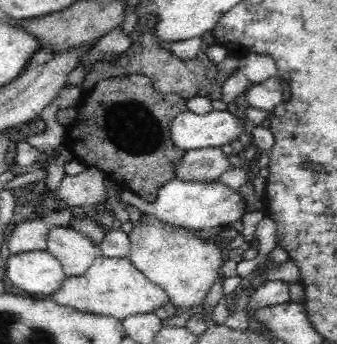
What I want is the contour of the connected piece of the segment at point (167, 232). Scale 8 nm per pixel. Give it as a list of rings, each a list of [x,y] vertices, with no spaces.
[[[144,215],[129,234],[131,249],[128,259],[138,272],[164,291],[167,302],[177,312],[192,312],[196,306],[202,305],[218,278],[226,258],[223,246],[215,238],[196,238],[194,230],[168,226],[153,216]]]

